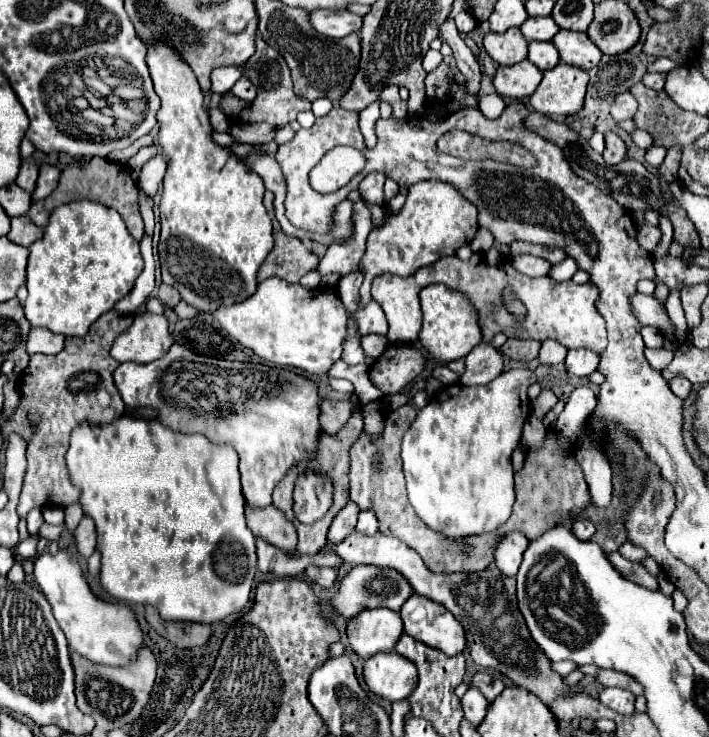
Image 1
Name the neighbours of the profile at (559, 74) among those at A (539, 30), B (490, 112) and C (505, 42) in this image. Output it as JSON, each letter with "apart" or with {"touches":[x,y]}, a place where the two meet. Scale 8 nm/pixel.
{"A":"apart","B":"apart","C":"apart"}

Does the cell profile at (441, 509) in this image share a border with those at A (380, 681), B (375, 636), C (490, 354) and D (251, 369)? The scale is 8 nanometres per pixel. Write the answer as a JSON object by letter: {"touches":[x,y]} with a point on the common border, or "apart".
{"A":"apart","B":"apart","C":{"touches":[480,384]},"D":"apart"}

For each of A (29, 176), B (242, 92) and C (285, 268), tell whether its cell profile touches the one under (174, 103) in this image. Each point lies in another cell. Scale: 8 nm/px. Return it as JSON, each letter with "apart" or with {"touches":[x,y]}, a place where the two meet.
{"A":"apart","B":"apart","C":{"touches":[272,235]}}

